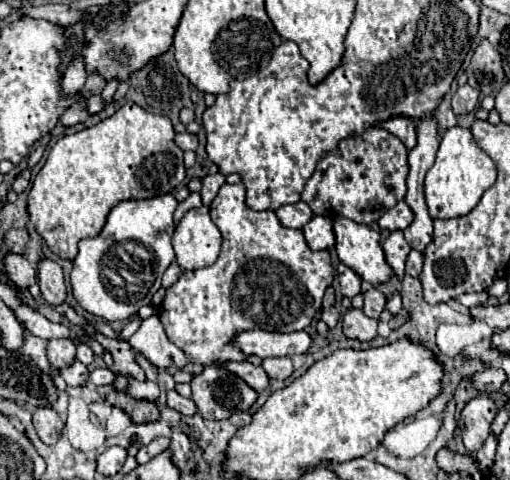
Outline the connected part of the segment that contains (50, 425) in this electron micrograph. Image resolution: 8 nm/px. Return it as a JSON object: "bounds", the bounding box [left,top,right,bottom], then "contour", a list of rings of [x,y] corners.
{"bounds":[33,408,63,444],"contour":[[[37,408],[37,412],[33,414],[33,424],[45,444],[55,444],[61,438],[63,422],[53,408]]]}

